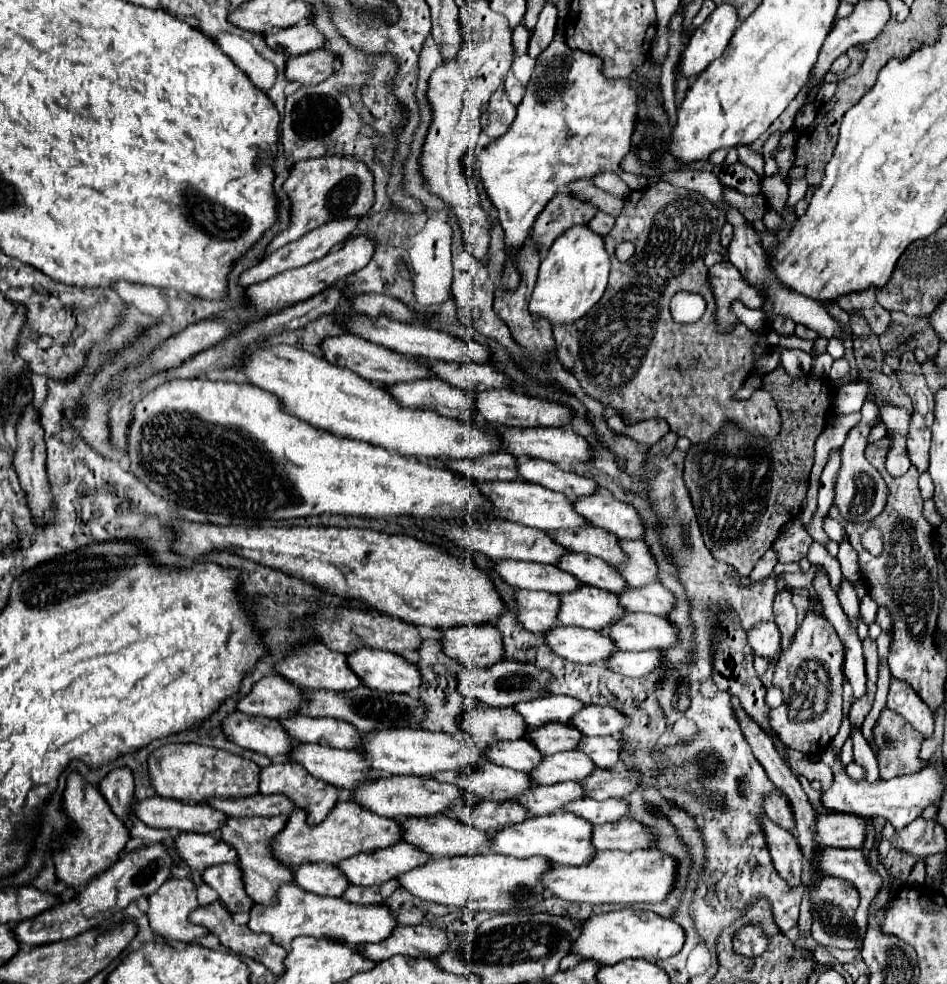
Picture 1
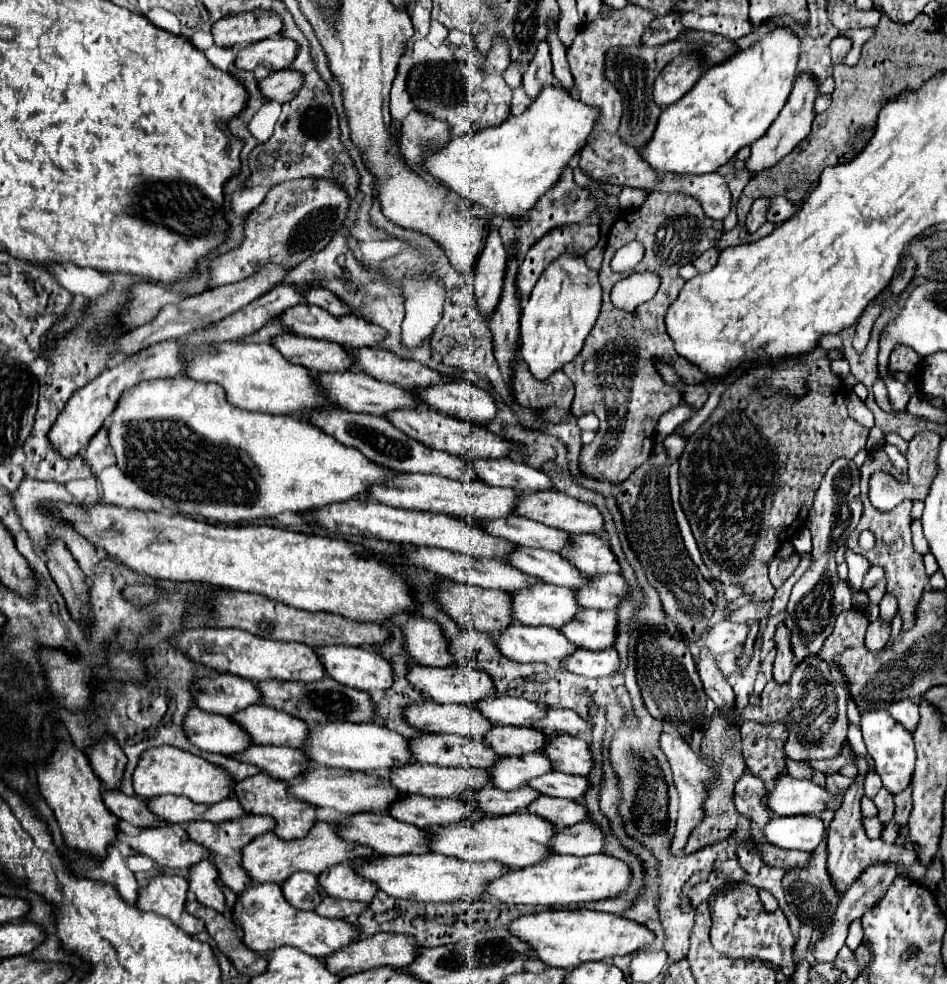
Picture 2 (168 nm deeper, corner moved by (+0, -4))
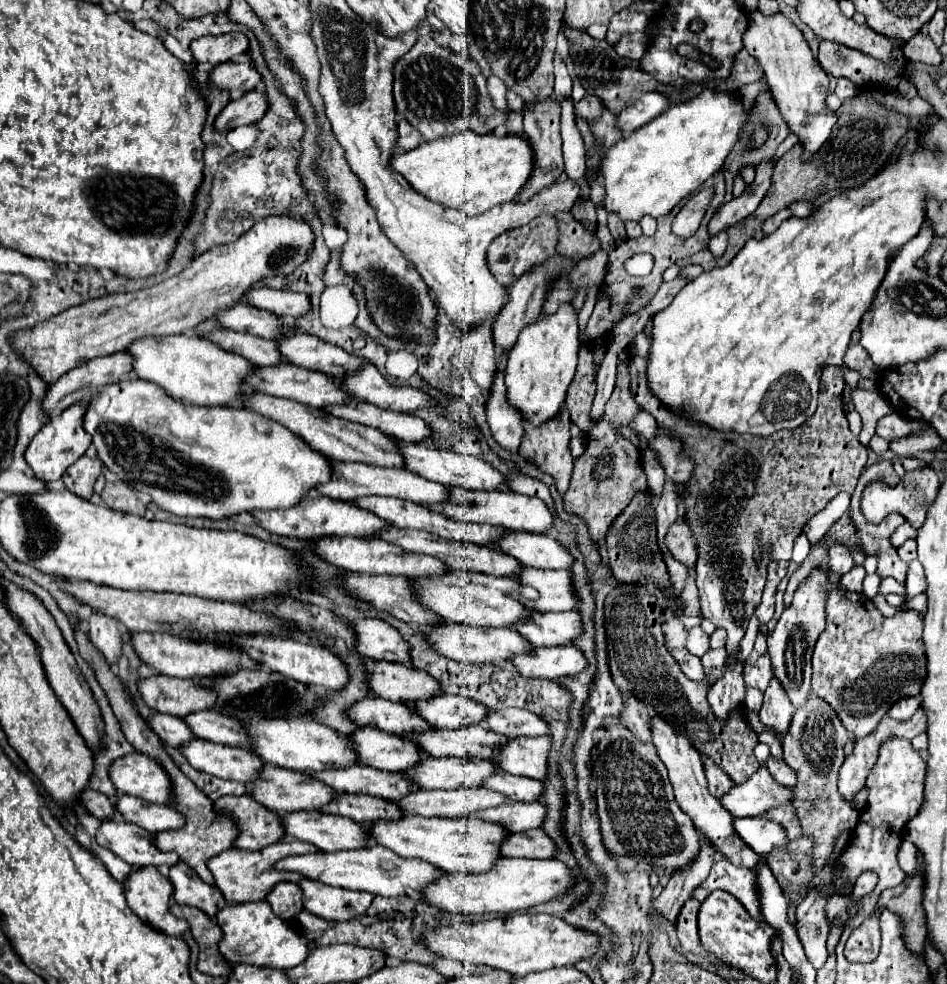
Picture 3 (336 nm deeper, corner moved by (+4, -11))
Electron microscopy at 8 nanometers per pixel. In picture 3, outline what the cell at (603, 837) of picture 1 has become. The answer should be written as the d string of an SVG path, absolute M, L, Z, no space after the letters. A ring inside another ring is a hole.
M539 828L511 834L511 838L503 842L505 858L551 858L553 852L555 852L555 844Z

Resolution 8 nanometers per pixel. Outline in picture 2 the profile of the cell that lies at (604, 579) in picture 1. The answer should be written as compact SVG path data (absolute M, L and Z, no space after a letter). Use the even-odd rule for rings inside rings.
M517 547L515 555L511 555L507 563L511 563L513 567L527 575L539 577L545 583L563 585L569 589L583 587L583 583L587 583L589 579L581 571L575 571L575 567L571 567L571 561L561 557L559 553L539 551L533 547Z

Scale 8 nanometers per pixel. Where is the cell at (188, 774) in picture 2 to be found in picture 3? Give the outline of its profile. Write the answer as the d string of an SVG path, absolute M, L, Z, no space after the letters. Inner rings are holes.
M141 752L111 762L109 778L119 794L131 794L153 804L167 804L167 796L171 794L167 772Z

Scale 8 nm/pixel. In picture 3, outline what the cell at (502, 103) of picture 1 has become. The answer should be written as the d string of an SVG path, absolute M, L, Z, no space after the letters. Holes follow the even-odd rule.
M431 36L419 38L419 42L395 62L393 76L395 110L421 132L423 140L435 140L465 130L489 134L507 120L507 114L493 106L487 94L487 78L479 64L471 56L453 54L439 46Z

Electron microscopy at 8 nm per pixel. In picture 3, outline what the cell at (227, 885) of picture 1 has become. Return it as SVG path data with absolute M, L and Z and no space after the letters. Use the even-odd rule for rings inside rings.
M177 862L175 866L171 866L169 880L173 884L173 898L177 904L195 906L211 918L225 906L225 898L219 894L219 890L205 884L195 874L195 870L185 866L185 862Z

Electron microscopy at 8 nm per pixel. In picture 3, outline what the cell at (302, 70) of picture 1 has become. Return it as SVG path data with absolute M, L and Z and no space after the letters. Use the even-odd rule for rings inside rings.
M251 90L251 92L245 92L241 98L231 100L215 118L213 128L219 132L225 132L245 124L253 124L253 122L259 122L259 118L263 118L265 112L267 112L265 94Z

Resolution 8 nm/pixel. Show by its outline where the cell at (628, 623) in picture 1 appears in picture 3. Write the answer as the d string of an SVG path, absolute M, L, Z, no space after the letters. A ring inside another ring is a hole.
M535 612L531 622L513 628L523 634L531 646L563 646L579 636L579 620L577 612Z

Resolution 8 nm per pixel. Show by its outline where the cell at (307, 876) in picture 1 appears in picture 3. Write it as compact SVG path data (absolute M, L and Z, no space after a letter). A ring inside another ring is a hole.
M279 882L279 884L275 884L265 900L271 904L273 914L283 918L283 920L291 920L297 912L303 910L301 890L293 882Z

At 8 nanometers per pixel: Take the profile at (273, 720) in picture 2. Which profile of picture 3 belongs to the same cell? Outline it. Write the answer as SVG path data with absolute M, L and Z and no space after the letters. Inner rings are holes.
M201 710L201 712L189 714L187 718L183 718L183 722L187 722L189 730L193 730L197 738L221 742L229 746L247 746L247 734L241 722L229 716L223 716L215 710Z

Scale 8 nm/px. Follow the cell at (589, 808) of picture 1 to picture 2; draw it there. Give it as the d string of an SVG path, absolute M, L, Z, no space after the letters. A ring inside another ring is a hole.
M541 795L535 803L531 803L529 813L551 821L559 829L561 827L571 827L575 823L591 821L591 815L589 815L585 805L581 805L577 801L571 801L571 799L547 797L547 795Z

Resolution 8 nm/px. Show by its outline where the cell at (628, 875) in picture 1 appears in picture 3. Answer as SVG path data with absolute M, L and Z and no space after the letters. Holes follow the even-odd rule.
M503 858L495 862L495 868L483 874L443 874L439 882L431 882L423 890L423 900L449 914L511 914L515 910L531 908L549 902L557 894L573 886L571 870L559 860L525 860L525 858Z

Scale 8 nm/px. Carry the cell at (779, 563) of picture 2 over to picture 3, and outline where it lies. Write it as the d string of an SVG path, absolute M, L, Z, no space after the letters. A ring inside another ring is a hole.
M817 546L809 555L789 580L785 606L791 604L793 592L813 568L823 568L827 572L831 582L825 606L827 626L813 650L813 692L839 714L843 726L855 738L861 738L875 730L879 720L899 698L919 698L927 676L927 660L921 640L923 618L913 610L901 610L895 616L885 618L865 594L849 592L839 586L841 576L831 572L829 556L823 546Z

